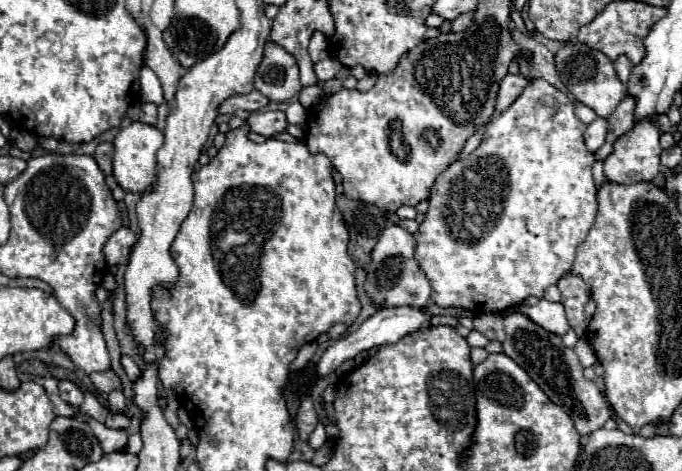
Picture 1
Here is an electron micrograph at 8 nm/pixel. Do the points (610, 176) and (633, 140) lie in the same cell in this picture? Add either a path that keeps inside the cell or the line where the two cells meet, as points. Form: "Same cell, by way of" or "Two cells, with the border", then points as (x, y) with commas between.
Same cell, by way of (624, 169)

